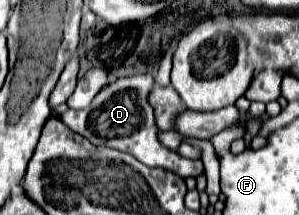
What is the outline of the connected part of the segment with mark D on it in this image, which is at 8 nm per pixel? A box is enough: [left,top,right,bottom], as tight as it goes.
[60,74,204,178]

